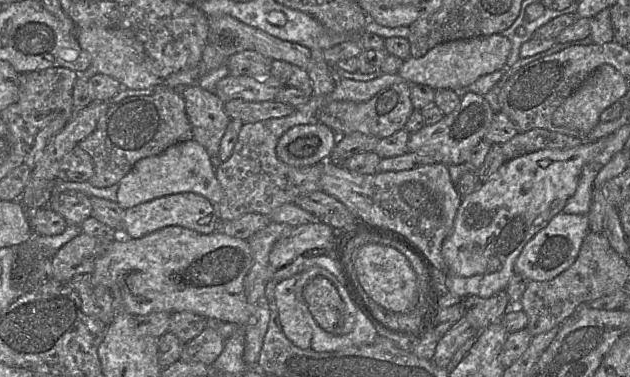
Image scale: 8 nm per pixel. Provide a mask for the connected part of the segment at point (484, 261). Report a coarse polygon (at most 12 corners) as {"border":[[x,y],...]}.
{"border":[[606,137],[504,163],[462,199],[448,290],[505,290]]}

